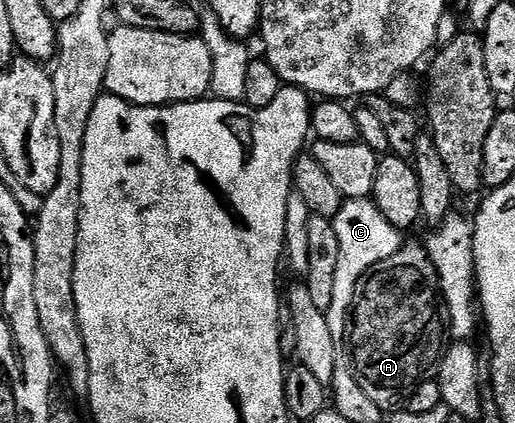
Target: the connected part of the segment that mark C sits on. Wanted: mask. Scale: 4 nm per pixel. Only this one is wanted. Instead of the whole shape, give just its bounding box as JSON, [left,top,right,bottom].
[325,197,405,347]

